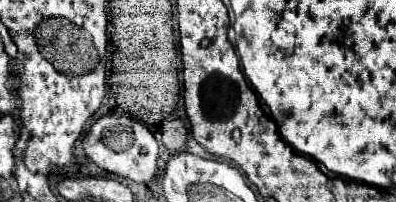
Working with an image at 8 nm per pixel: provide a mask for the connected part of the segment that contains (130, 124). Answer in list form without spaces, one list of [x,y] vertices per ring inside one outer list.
[[[102,116],[98,118],[90,132],[84,138],[84,152],[86,156],[96,162],[108,174],[128,178],[132,182],[150,182],[156,176],[156,162],[158,162],[158,142],[152,132],[130,116]]]

